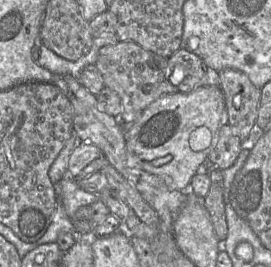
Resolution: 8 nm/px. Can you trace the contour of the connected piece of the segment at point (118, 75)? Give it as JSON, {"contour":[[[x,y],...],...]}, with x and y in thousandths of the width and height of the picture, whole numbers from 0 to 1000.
{"contour":[[[439,154],[424,169],[376,176],[351,247],[376,285],[384,322],[424,341],[446,371],[454,412],[443,434],[424,442],[435,442],[454,468],[483,468],[557,386],[590,363],[657,345],[609,277],[616,217],[546,191],[491,154]]]}

